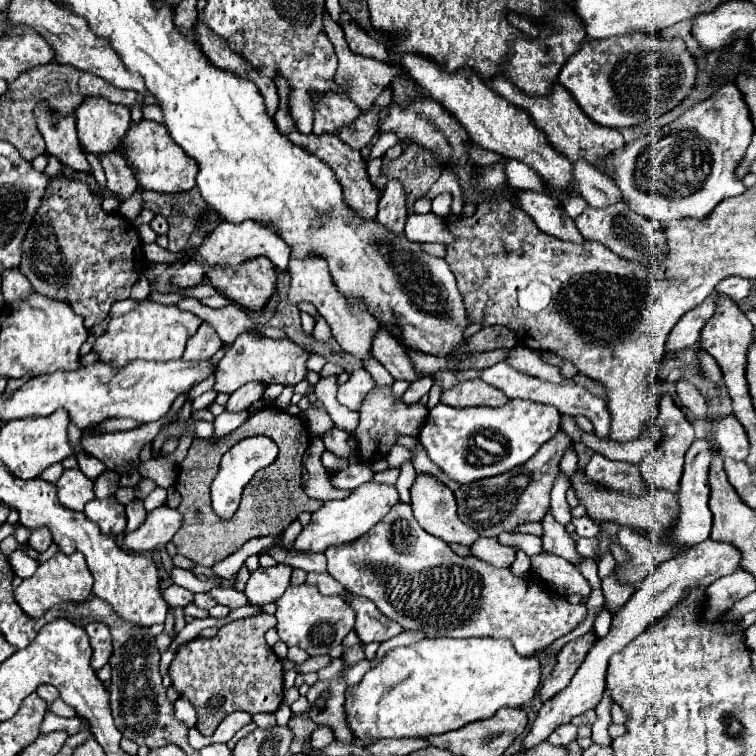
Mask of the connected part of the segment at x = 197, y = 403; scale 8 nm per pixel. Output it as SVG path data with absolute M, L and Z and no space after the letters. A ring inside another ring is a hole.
M208 389L206 393L202 393L200 397L196 397L194 399L194 405L192 405L192 411L196 411L196 409L202 409L202 407L208 407L210 403L214 403L214 399L216 399L216 391L214 389Z

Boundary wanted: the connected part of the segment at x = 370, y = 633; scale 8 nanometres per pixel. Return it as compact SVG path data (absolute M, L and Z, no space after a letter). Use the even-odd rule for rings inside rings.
M346 593L344 601L356 611L356 627L354 629L364 645L372 643L372 641L382 643L382 641L388 641L402 633L402 627L396 621L384 617L376 609L376 605L370 603L370 599Z

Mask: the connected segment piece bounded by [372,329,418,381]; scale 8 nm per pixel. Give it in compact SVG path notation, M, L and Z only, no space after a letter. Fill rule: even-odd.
M378 329L372 337L372 355L386 367L386 371L394 379L414 381L418 375L414 373L414 365L404 353L404 347L398 343L396 337L386 333L384 329Z

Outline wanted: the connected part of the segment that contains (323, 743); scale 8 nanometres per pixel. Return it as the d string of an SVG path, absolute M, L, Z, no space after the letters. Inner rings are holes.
M319 726L311 736L310 742L314 749L322 750L334 741L334 733L330 727Z

